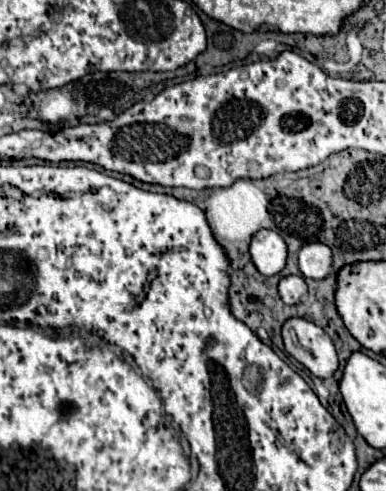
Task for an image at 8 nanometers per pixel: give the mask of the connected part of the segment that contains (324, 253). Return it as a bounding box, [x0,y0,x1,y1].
[298,243,332,279]

